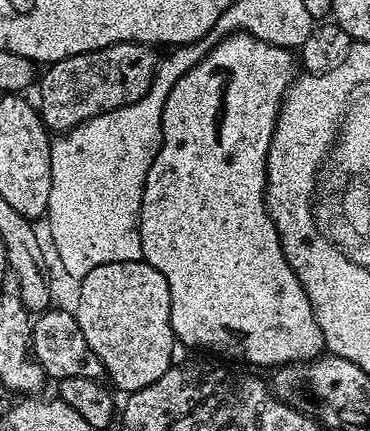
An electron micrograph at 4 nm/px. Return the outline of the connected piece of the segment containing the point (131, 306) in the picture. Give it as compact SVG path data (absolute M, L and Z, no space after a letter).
M142 259L139 261L103 263L99 267L95 267L95 271L87 271L87 275L80 278L78 285L81 286L77 289L77 309L75 308L75 316L79 323L79 331L83 331L83 339L87 339L87 347L91 347L91 351L95 351L95 355L99 355L108 380L112 382L114 386L117 384L118 387L122 389L122 394L125 395L134 393L143 387L147 387L151 383L155 383L155 379L159 379L159 375L163 375L168 371L170 365L174 364L175 361L175 357L173 357L175 338L173 335L173 328L171 327L171 295L167 287L167 279L163 279L163 275L159 271L155 271L155 267L151 267Z

